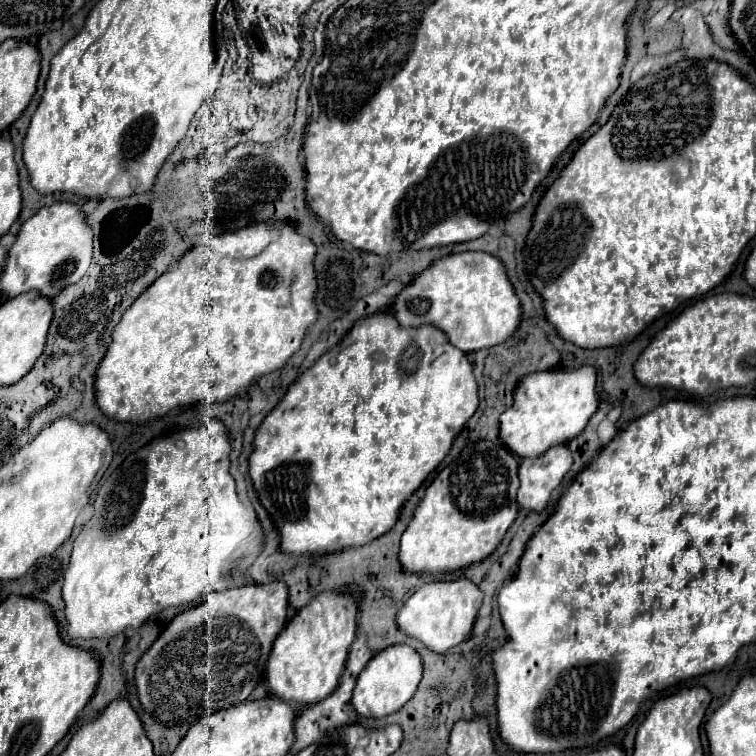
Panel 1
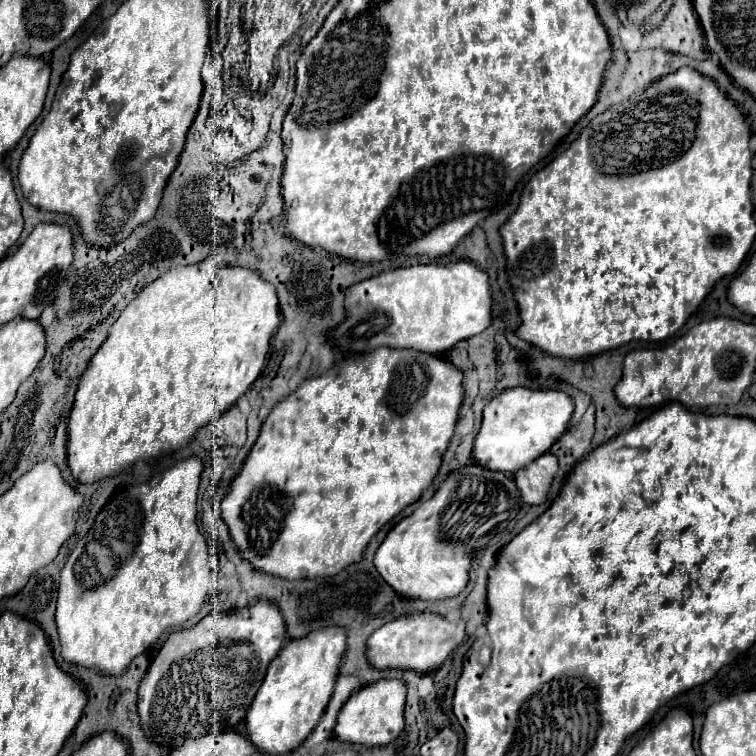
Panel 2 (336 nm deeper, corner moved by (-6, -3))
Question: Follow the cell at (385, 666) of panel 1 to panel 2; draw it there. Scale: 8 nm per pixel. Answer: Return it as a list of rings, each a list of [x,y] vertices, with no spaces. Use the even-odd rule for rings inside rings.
[[[377,680],[377,682],[365,684],[363,688],[359,688],[359,692],[355,692],[347,700],[347,704],[343,704],[335,726],[335,738],[343,742],[365,744],[365,746],[389,744],[403,732],[405,696],[407,696],[407,684],[403,680]]]

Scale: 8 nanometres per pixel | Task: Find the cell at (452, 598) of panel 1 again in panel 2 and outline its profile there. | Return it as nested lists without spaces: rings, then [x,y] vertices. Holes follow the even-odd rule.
[[[433,612],[403,614],[397,620],[381,626],[375,634],[371,634],[371,638],[367,640],[367,658],[379,670],[411,668],[419,672],[433,672],[461,644],[465,636],[465,624],[467,624],[465,620],[449,622],[441,614],[433,614]]]

